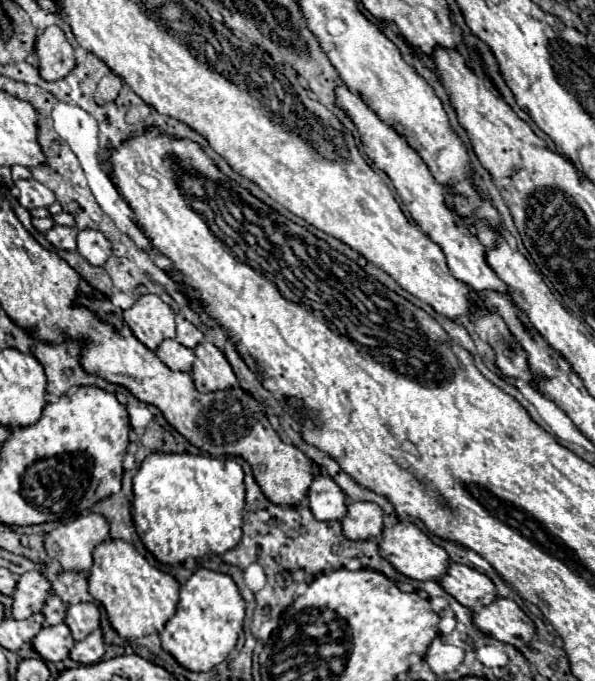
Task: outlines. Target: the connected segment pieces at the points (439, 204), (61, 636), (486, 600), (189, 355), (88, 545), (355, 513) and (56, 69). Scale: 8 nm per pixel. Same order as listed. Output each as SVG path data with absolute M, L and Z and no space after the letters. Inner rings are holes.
M338 83L338 89L334 89L336 93L336 105L338 109L342 109L350 121L356 125L358 133L360 133L360 141L364 145L364 153L374 161L374 165L378 169L382 169L394 183L398 195L402 197L406 209L412 213L412 217L416 219L416 223L420 225L420 229L434 241L440 245L440 249L446 255L448 261L448 269L450 273L468 283L470 287L474 287L476 291L482 289L496 289L502 293L508 293L506 285L498 279L498 275L488 267L486 263L486 249L482 247L482 243L470 235L464 227L456 225L456 215L454 211L450 211L444 205L444 187L438 185L438 181L434 181L428 165L422 161L422 157L418 157L418 153L408 145L408 141L392 127L386 125L372 109L370 105L364 101L364 97L356 91L352 91L346 83Z
M60 623L60 625L54 625L54 627L44 627L34 637L32 645L42 655L42 659L58 663L58 661L68 659L70 649L74 647L74 639L72 639L70 629L64 623Z
M450 563L450 569L446 577L440 579L440 585L470 611L478 611L498 597L496 585L484 573L460 563Z
M166 339L156 349L156 357L174 371L190 371L194 363L194 351L180 345L176 339Z
M98 513L80 515L44 535L44 549L66 571L88 571L92 567L92 551L108 539L110 527L106 517Z
M348 503L348 515L342 519L342 529L348 539L366 541L380 537L384 529L384 511L376 503Z
M46 27L36 39L36 55L40 57L40 77L56 81L66 77L74 65L74 45L66 37L62 27Z

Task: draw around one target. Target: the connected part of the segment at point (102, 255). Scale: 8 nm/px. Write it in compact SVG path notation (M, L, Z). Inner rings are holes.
M84 229L78 231L78 253L90 263L90 265L104 265L110 255L110 243L104 239L100 231Z

